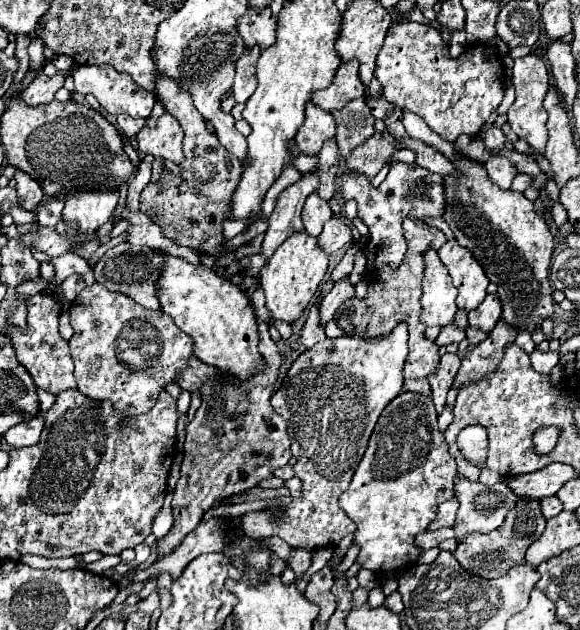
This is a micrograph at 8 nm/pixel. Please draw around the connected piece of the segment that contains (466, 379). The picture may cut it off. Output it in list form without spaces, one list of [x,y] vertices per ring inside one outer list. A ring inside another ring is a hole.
[[[500,320],[494,330],[488,334],[488,338],[480,344],[476,344],[462,360],[462,366],[456,374],[454,386],[456,390],[460,390],[460,386],[464,384],[472,384],[472,380],[490,376],[490,372],[496,368],[496,364],[502,360],[504,356],[504,348],[508,348],[508,344],[514,342],[516,338],[516,328],[508,326],[504,320]]]

